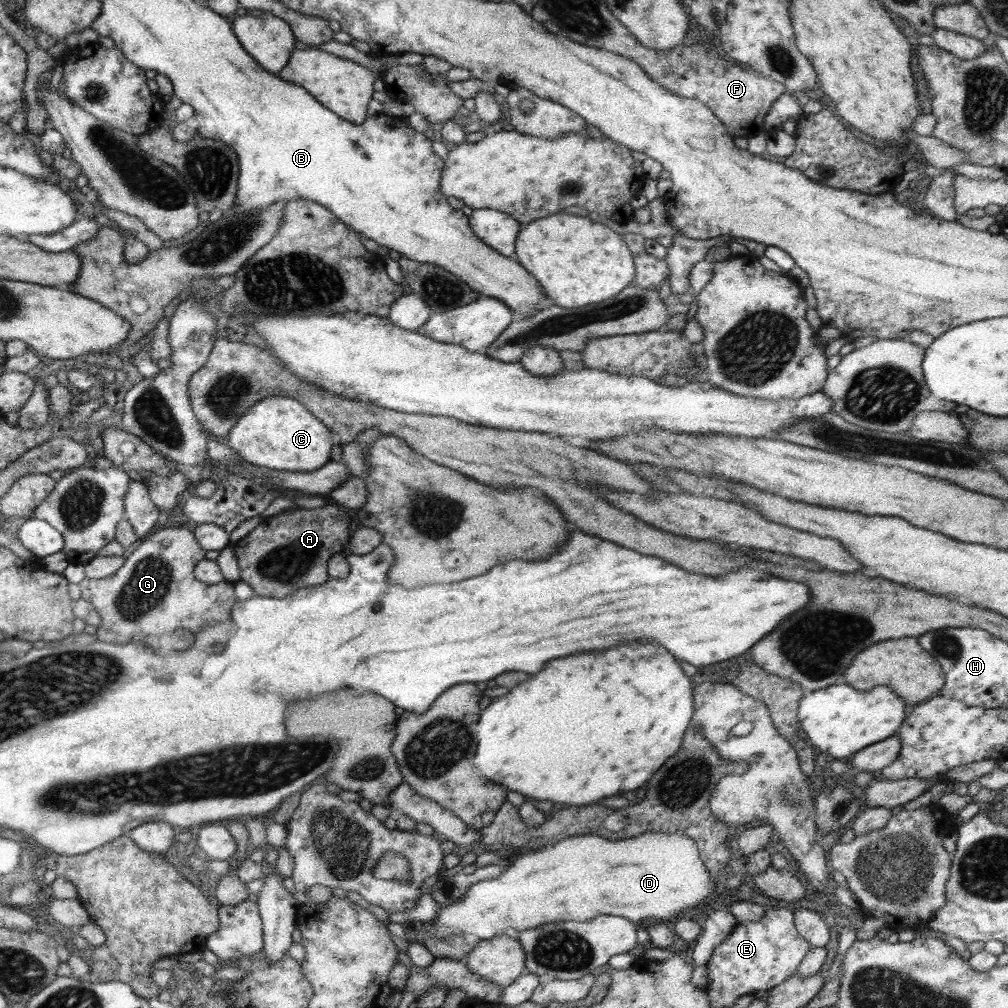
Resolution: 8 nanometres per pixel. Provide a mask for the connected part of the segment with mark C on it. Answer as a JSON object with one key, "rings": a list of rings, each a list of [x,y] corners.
{"rings":[[[269,396],[252,406],[225,441],[240,458],[256,466],[288,472],[312,472],[330,459],[332,434],[303,404],[287,396]]]}

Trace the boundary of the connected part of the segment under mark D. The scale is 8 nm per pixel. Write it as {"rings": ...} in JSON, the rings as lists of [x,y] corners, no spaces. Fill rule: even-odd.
{"rings":[[[646,833],[644,835],[616,841],[607,840],[606,838],[595,835],[576,836],[562,840],[544,849],[540,849],[538,852],[530,852],[530,854],[526,854],[526,856],[520,856],[518,860],[514,860],[514,864],[509,865],[500,875],[471,884],[469,889],[464,893],[464,896],[456,901],[456,904],[440,907],[438,914],[436,914],[436,920],[434,920],[431,926],[433,926],[433,932],[435,932],[439,938],[447,938],[447,936],[451,934],[453,934],[453,936],[475,934],[482,940],[490,940],[496,935],[502,935],[507,928],[514,928],[514,930],[522,932],[523,930],[536,928],[540,925],[560,923],[568,920],[584,923],[585,921],[593,920],[597,915],[620,916],[630,920],[632,923],[638,923],[647,918],[661,919],[664,922],[673,922],[678,918],[678,914],[680,914],[686,906],[698,904],[704,897],[713,892],[714,887],[715,879],[711,878],[711,874],[703,865],[696,842],[692,840],[692,838],[682,835],[681,833]]]}

